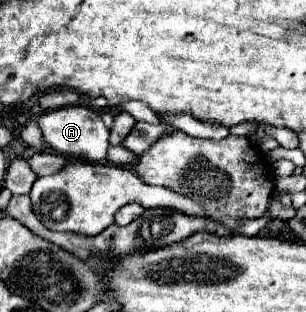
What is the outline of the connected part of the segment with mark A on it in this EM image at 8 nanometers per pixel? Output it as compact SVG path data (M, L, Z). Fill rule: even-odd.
M68 106L68 108L58 108L52 112L46 112L40 120L38 126L44 134L46 144L50 144L58 154L70 156L70 158L82 158L88 162L104 162L106 152L108 152L108 128L104 126L100 114L92 108L84 106Z

